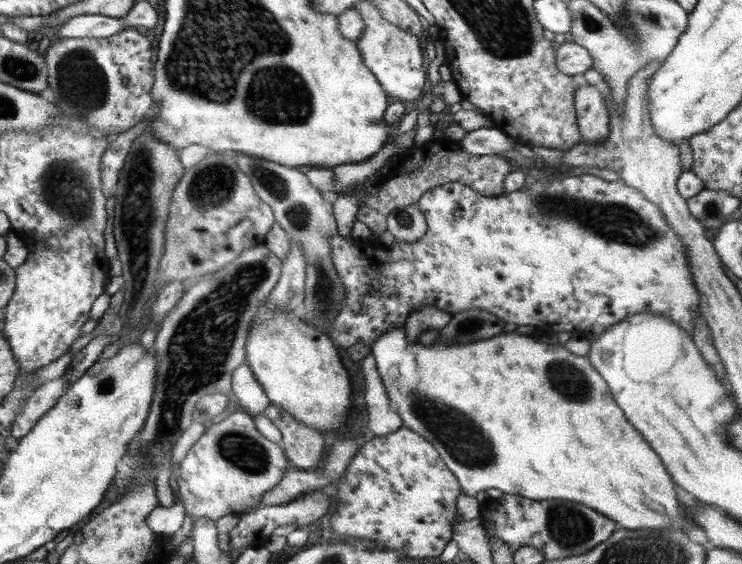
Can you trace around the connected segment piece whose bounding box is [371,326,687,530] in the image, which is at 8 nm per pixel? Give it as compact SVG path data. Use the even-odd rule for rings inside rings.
M394 327L392 330L381 334L371 346L372 356L375 358L375 365L380 374L380 379L386 387L388 399L400 418L403 418L403 426L417 432L430 445L438 451L446 466L458 479L461 491L468 496L475 497L478 492L486 491L488 488L496 488L506 494L519 494L532 500L548 500L548 498L564 498L574 500L580 504L588 504L592 510L598 510L598 514L604 514L610 520L620 522L628 530L636 528L654 528L654 530L668 529L670 520L685 519L687 508L678 500L674 491L674 482L670 473L666 470L660 457L654 452L638 429L627 421L626 415L616 405L612 394L609 392L606 382L600 373L592 366L586 356L579 356L561 344L554 341L554 338L528 338L520 334L497 334L490 340L478 340L476 344L442 344L440 336L431 345L412 343L407 341L405 330L402 327Z

